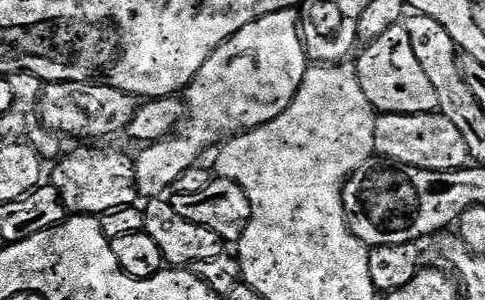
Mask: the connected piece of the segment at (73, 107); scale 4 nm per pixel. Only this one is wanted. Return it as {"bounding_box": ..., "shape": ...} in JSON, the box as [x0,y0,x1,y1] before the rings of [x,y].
{"bounding_box":[38,82,139,138],"shape":[[[52,82],[42,89],[38,102],[38,117],[42,125],[53,133],[99,138],[128,129],[138,105],[139,100],[133,94],[111,88],[110,85],[93,82]]]}

